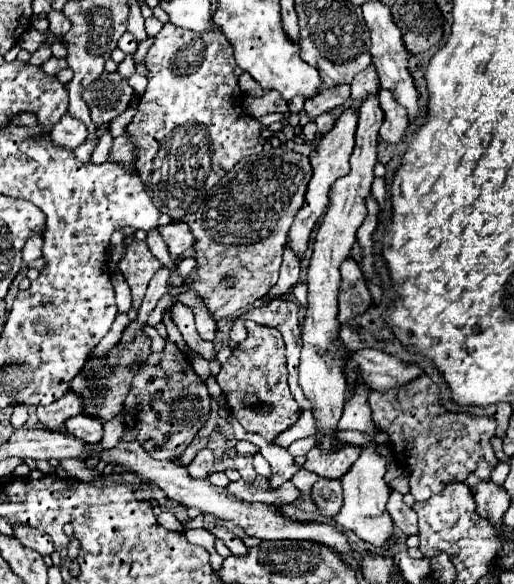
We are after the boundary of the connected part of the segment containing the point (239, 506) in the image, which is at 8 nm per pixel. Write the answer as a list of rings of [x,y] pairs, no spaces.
[[[118,443],[114,449],[102,451],[96,449],[96,445],[92,445],[94,453],[100,453],[100,459],[106,463],[118,463],[120,467],[146,477],[150,481],[154,481],[170,499],[186,505],[186,507],[196,507],[202,513],[210,513],[218,519],[226,519],[232,521],[234,525],[238,525],[240,529],[244,529],[246,535],[250,537],[258,537],[258,539],[290,539],[290,541],[314,541],[320,545],[326,545],[328,549],[332,549],[338,555],[348,555],[352,557],[356,553],[356,549],[348,543],[346,535],[328,523],[314,523],[314,521],[294,521],[284,517],[278,507],[274,505],[266,505],[266,503],[246,503],[234,495],[230,495],[226,489],[222,487],[214,487],[208,479],[190,479],[190,475],[186,475],[184,467],[178,467],[172,461],[156,461],[150,459],[150,455],[146,455],[146,451],[142,451],[142,447],[138,443]]]

